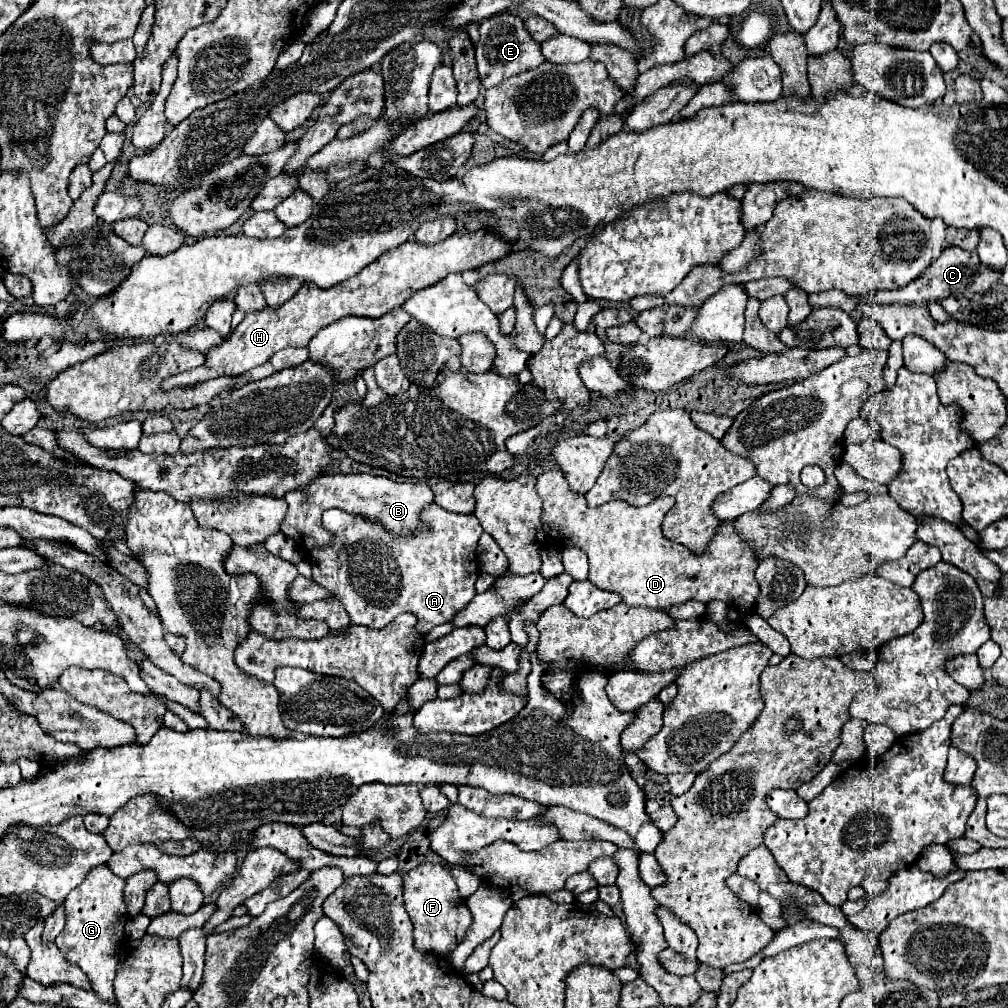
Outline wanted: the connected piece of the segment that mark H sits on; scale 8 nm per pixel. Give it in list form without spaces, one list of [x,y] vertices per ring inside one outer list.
[[[456,230],[448,240],[430,246],[420,246],[414,240],[408,240],[396,250],[378,256],[372,264],[368,264],[368,268],[362,268],[356,276],[328,290],[320,290],[314,284],[304,284],[300,292],[278,310],[264,308],[260,312],[246,314],[246,318],[232,334],[222,340],[222,344],[206,352],[206,366],[220,366],[222,374],[240,376],[242,372],[268,362],[276,352],[284,348],[308,346],[310,338],[330,322],[336,322],[344,316],[380,318],[386,312],[400,308],[412,292],[426,288],[428,284],[436,284],[452,272],[462,274],[466,270],[478,270],[488,262],[496,262],[506,256],[510,248],[512,246],[506,240],[498,240],[486,232],[470,234],[464,230]]]

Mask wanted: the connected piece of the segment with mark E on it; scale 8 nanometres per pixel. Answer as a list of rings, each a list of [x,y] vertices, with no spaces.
[[[500,12],[480,24],[480,40],[476,44],[476,66],[484,88],[498,86],[500,82],[508,80],[514,74],[538,68],[542,62],[544,56],[540,52],[540,44],[536,44],[532,36],[528,36],[522,18],[516,18],[508,12]]]

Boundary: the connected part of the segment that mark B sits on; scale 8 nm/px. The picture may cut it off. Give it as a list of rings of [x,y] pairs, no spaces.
[[[326,474],[316,478],[308,486],[308,496],[304,492],[288,492],[288,514],[282,522],[282,532],[290,534],[296,544],[298,538],[306,548],[326,548],[332,544],[334,536],[322,526],[324,508],[340,508],[348,514],[362,514],[372,522],[378,522],[392,536],[412,536],[412,532],[420,532],[424,522],[420,518],[422,510],[434,502],[434,494],[428,484],[412,484],[412,482],[396,482],[386,476],[372,474]]]

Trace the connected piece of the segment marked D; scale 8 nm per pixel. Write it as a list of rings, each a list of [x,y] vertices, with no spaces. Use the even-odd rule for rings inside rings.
[[[562,470],[542,472],[538,476],[536,490],[538,490],[540,498],[544,500],[542,524],[546,524],[550,542],[558,548],[568,548],[568,546],[582,548],[590,558],[590,576],[588,576],[590,582],[602,590],[618,592],[622,596],[622,602],[626,602],[630,606],[648,606],[648,608],[656,608],[660,612],[668,612],[668,608],[684,604],[688,600],[698,600],[698,602],[706,604],[706,602],[718,598],[718,600],[724,600],[728,606],[736,608],[738,612],[748,614],[754,608],[756,598],[760,594],[758,582],[754,578],[754,572],[758,566],[758,556],[756,556],[756,550],[752,550],[750,544],[740,538],[740,532],[736,532],[732,520],[720,522],[720,528],[712,536],[706,552],[698,556],[692,550],[688,550],[684,544],[680,544],[676,540],[668,540],[662,534],[662,520],[668,512],[668,498],[660,498],[644,508],[630,506],[624,500],[612,500],[598,508],[590,508],[582,494],[576,494],[568,488],[566,474]]]

